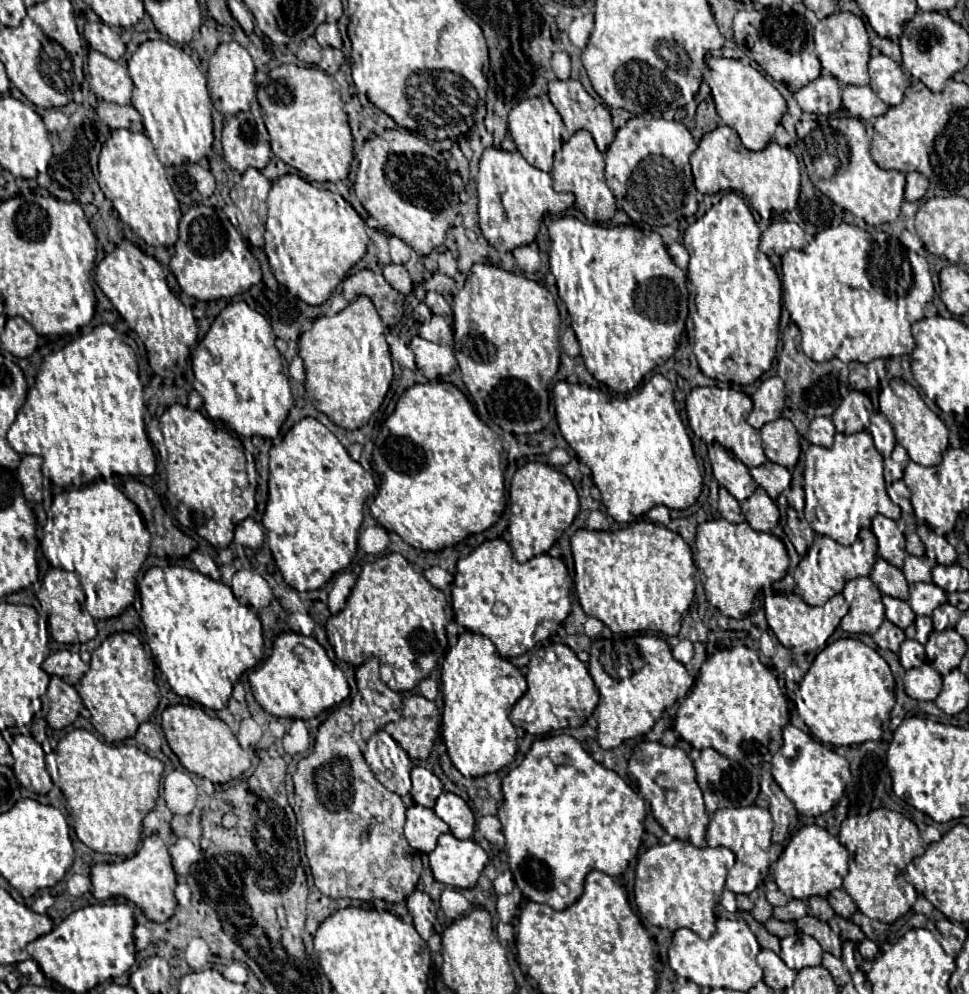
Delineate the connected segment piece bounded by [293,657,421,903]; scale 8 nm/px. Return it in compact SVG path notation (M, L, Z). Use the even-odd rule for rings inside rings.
M371 657L367 663L357 667L355 679L357 679L357 687L361 695L357 693L353 696L353 702L349 706L335 707L333 713L321 723L315 737L313 753L305 757L303 761L299 761L297 773L293 775L295 793L301 799L307 859L309 859L317 889L331 899L349 897L359 901L381 899L387 903L401 903L413 893L419 881L421 859L415 859L417 851L409 847L403 835L405 805L401 797L393 791L387 791L375 779L375 775L367 767L363 751L373 733L381 731L387 723L397 721L401 717L403 695L391 691L379 679L379 661L375 657Z

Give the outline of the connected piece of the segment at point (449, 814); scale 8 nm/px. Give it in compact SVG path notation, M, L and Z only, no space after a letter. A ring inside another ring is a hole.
M443 791L441 797L437 797L435 803L435 813L449 825L451 833L457 839L471 839L475 831L475 817L469 809L469 805L457 797L455 793Z

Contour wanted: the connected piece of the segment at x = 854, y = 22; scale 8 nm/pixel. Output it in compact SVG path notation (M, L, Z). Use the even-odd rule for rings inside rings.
M839 11L831 13L829 17L821 19L815 25L813 31L815 37L815 51L821 61L821 67L825 73L831 73L835 79L839 79L843 85L869 85L869 75L867 75L867 63L869 63L869 33L857 15L849 11Z

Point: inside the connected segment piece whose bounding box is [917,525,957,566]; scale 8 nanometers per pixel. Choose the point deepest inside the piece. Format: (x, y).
(936, 547)

